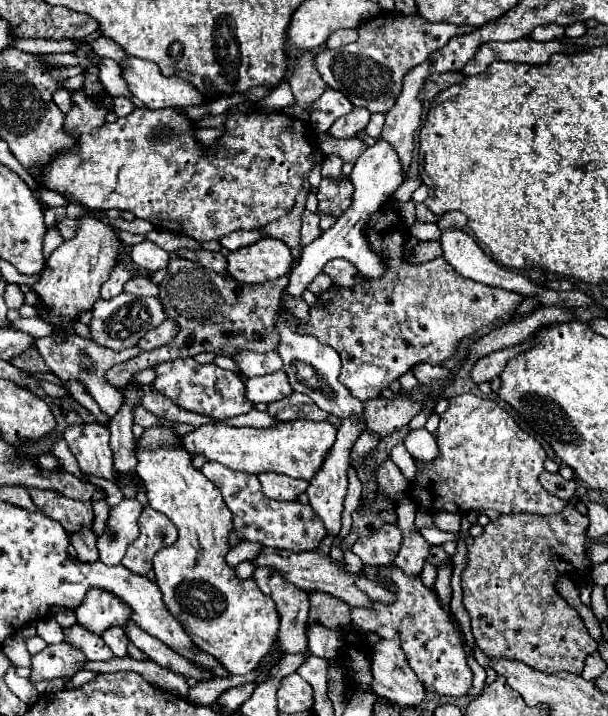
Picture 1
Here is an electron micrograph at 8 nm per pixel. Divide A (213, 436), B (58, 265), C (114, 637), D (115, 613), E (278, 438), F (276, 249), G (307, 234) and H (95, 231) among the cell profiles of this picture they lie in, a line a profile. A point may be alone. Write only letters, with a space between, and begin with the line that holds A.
A E
B H
C
D
F
G

